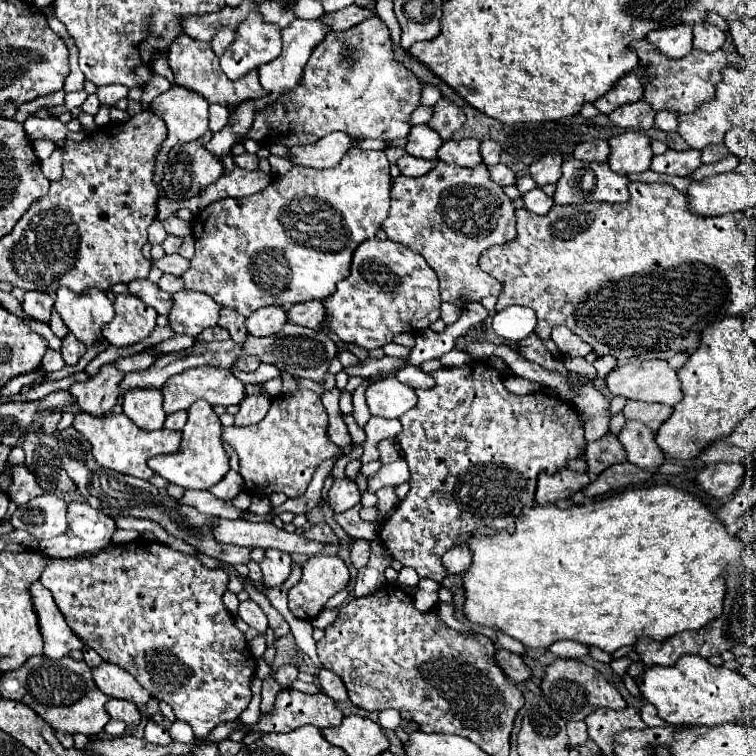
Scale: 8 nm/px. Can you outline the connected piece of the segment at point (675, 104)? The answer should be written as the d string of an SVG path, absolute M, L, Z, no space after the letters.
M645 39L631 43L631 49L639 55L639 61L643 65L647 65L649 73L655 75L649 83L645 83L645 95L643 95L643 99L655 111L673 109L677 113L689 113L689 111L697 109L699 105L703 105L705 101L709 101L709 99L715 97L715 85L721 81L721 71L727 65L733 65L733 63L737 63L741 67L745 65L745 59L739 53L725 53L721 49L715 51L715 53L703 53L703 51L693 49L687 57L683 57L679 61L673 61L673 59L663 57Z

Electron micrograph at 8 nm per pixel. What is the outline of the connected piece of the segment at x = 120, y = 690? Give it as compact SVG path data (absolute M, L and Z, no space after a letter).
M101 663L93 669L93 679L105 695L115 699L127 699L137 707L147 705L151 699L149 693L145 693L145 689L135 681L135 677L117 665Z

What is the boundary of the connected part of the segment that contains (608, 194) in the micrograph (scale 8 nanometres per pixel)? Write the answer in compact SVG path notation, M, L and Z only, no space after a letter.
M565 159L563 161L563 175L557 181L557 193L553 195L557 205L573 205L573 203L587 203L587 201L607 201L607 203L623 203L629 199L627 191L627 177L613 173L607 163L585 163L579 159Z

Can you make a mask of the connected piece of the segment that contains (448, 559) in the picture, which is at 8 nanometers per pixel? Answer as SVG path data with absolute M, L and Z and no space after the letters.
M463 540L443 555L442 561L447 574L459 574L471 565L472 553L467 544L467 540Z

